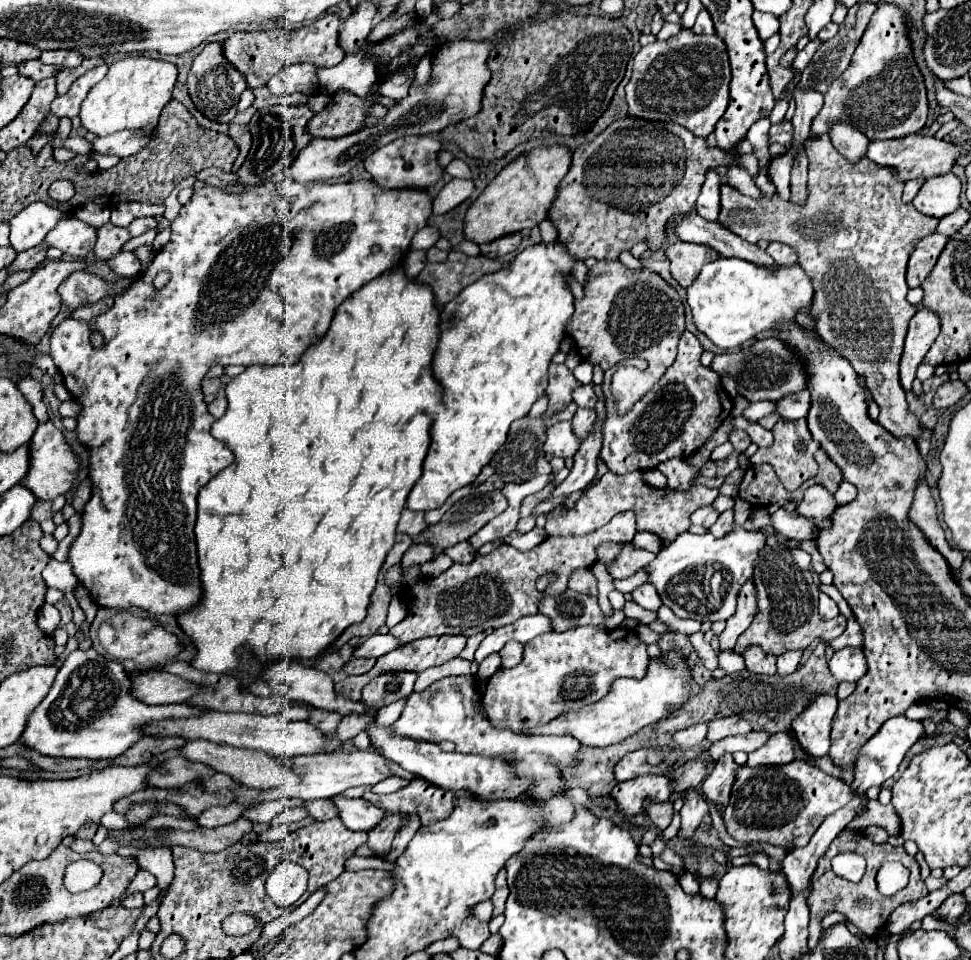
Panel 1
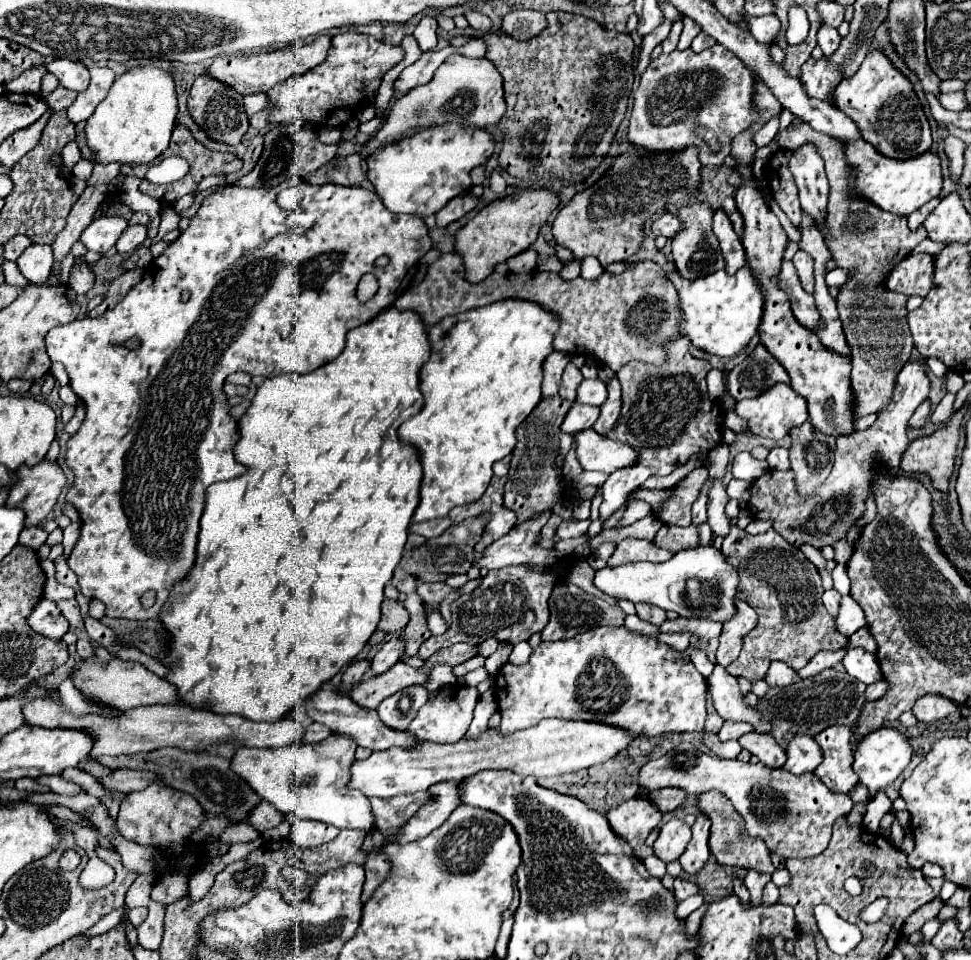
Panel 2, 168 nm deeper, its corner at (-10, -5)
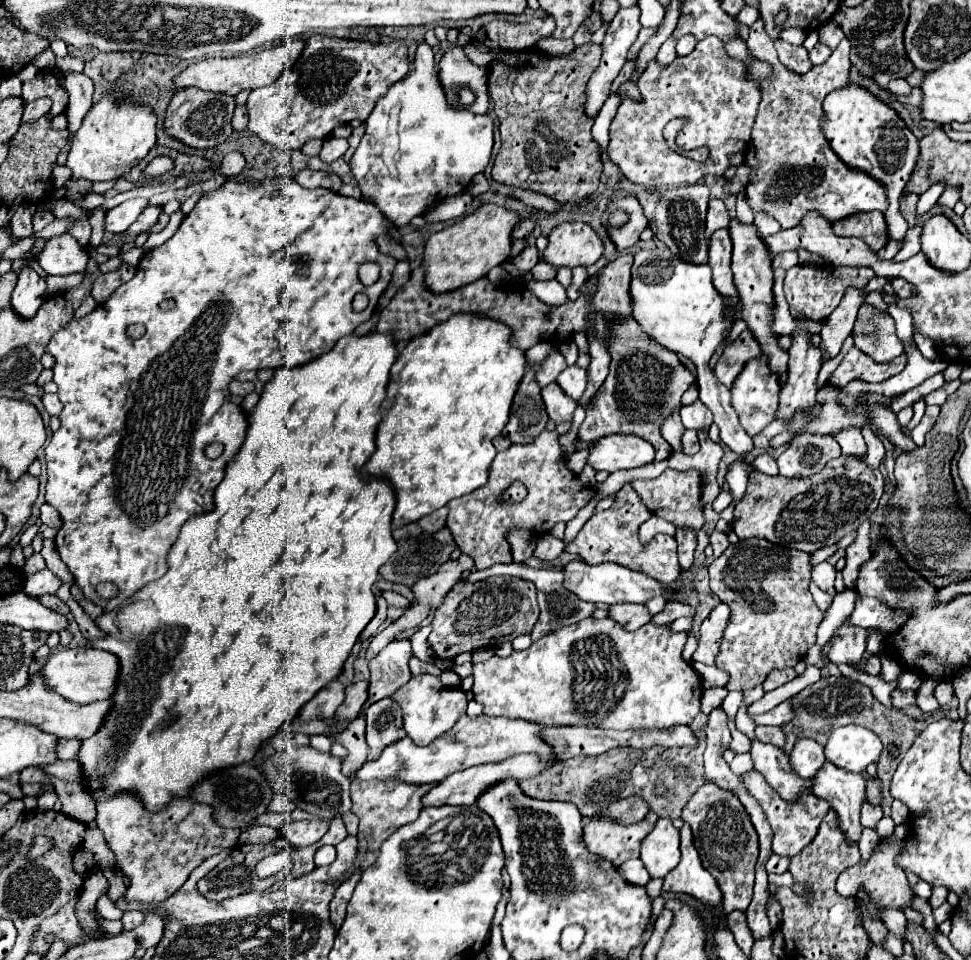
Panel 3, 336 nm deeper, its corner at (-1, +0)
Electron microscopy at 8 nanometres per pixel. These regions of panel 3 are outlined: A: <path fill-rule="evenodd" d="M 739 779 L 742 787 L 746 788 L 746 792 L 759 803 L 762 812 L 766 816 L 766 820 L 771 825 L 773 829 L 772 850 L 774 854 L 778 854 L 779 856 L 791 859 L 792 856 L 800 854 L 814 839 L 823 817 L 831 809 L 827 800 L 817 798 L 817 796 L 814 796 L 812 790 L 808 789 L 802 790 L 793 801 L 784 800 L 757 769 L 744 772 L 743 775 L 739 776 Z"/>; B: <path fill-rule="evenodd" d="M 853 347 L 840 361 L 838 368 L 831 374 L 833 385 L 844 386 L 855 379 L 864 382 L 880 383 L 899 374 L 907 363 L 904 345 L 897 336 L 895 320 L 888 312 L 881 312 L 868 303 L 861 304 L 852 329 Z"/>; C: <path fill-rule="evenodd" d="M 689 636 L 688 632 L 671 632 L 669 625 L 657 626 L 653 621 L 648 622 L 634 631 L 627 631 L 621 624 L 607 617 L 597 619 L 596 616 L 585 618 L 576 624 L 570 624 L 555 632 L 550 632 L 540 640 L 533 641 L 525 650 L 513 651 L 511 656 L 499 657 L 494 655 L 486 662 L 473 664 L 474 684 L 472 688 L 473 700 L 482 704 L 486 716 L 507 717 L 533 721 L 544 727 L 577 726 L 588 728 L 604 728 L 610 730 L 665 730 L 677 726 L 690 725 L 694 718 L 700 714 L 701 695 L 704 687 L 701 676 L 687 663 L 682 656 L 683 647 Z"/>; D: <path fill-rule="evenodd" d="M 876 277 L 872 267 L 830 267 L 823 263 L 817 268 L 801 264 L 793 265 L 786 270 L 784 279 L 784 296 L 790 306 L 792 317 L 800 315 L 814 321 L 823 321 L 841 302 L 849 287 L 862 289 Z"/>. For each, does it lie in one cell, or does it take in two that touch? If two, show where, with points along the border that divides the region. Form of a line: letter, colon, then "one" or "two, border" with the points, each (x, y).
A: one
B: two, border (854, 347), (877, 362), (888, 362), (904, 353)
C: one
D: one

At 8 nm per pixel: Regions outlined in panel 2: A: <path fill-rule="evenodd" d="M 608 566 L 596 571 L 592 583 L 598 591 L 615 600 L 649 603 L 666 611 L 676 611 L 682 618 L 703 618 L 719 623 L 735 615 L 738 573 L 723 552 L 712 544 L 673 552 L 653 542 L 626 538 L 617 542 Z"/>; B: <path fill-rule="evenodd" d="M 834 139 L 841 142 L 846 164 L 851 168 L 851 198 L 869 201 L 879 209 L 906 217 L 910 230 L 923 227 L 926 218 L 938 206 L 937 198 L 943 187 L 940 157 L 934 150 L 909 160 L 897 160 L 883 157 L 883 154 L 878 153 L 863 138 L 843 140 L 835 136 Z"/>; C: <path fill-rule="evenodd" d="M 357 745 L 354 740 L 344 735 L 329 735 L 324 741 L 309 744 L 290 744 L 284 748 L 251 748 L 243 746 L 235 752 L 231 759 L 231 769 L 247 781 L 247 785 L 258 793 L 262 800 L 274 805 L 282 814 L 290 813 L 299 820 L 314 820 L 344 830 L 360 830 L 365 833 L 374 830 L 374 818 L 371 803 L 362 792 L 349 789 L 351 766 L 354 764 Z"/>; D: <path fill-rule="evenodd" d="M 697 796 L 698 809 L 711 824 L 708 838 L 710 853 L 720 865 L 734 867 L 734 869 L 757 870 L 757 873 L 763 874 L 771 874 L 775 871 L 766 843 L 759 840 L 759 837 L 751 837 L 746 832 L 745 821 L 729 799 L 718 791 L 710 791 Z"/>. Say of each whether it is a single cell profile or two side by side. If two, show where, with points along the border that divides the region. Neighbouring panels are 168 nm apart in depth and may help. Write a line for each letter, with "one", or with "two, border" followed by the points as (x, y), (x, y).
A: two, border (675, 552), (663, 562), (634, 561), (616, 566), (607, 566)
B: two, border (936, 198), (925, 202), (907, 218)
C: one
D: one

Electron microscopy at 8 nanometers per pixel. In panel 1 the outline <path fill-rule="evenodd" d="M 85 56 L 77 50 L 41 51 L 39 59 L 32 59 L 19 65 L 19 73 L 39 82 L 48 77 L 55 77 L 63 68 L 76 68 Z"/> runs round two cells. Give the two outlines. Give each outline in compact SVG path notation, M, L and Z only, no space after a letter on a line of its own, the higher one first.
M46 50L41 51L40 62L46 65L56 65L63 68L76 68L84 61L85 56L77 50Z
M32 59L19 65L19 73L36 82L48 77L55 77L62 69L63 67L60 66L42 64L40 59Z

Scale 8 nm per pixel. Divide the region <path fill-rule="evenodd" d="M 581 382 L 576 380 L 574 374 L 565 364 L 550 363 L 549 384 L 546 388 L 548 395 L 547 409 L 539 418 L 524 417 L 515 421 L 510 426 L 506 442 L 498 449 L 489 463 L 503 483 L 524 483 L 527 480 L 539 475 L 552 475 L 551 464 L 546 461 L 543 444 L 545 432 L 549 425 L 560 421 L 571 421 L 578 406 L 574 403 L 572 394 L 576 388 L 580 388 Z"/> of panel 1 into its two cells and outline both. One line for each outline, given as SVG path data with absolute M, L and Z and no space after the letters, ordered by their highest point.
M550 363L549 384L546 388L549 402L541 418L549 419L558 412L562 412L571 404L572 394L580 386L581 382L576 380L573 372L565 364Z
M574 401L549 419L524 417L515 421L510 426L510 431L506 437L506 442L498 449L489 463L503 483L524 483L527 480L539 475L552 475L551 464L546 461L543 444L545 442L545 432L549 425L560 421L571 421L578 406Z

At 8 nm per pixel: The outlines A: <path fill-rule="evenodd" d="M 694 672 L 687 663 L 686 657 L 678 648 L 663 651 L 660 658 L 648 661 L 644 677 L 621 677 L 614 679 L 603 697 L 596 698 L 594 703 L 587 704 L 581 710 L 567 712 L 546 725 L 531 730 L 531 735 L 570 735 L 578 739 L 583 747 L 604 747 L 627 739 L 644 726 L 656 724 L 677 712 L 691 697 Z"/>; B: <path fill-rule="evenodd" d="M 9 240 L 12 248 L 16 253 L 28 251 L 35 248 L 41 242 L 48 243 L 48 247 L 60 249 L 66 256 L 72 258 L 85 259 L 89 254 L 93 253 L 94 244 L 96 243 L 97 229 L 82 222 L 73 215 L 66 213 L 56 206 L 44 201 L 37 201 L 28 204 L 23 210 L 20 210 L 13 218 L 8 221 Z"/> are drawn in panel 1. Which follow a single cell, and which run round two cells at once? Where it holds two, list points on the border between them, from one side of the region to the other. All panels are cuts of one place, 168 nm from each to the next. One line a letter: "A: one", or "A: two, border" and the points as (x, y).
A: one
B: two, border (68, 215), (43, 238), (44, 240)

